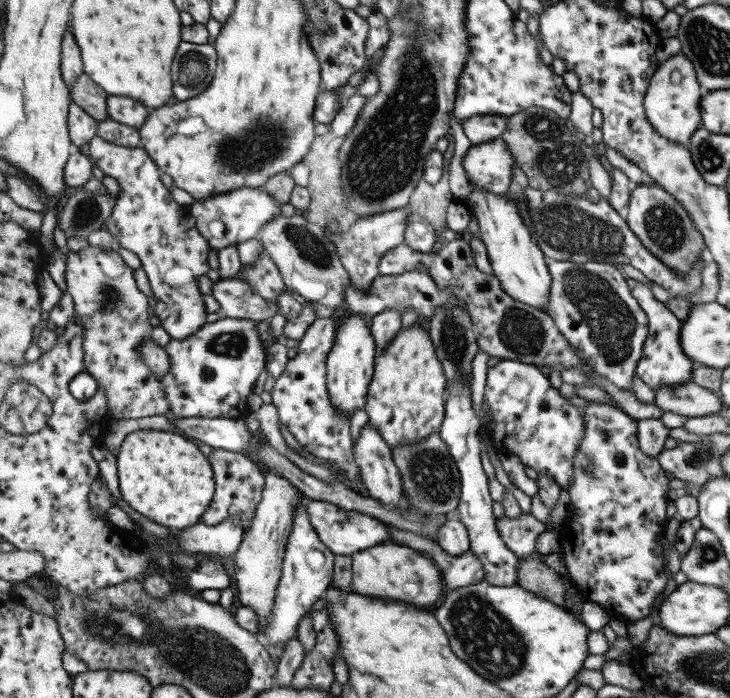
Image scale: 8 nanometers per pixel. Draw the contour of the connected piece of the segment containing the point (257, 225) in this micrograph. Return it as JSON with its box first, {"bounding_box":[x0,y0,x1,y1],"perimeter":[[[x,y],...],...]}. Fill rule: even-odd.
{"bounding_box":[189,187,281,250],"perimeter":[[[246,187],[243,189],[230,190],[229,193],[221,193],[211,198],[195,200],[189,209],[191,214],[198,220],[198,226],[203,236],[209,239],[211,246],[215,250],[221,250],[231,245],[247,242],[258,236],[259,231],[264,228],[268,222],[281,214],[281,204],[276,201],[262,187]],[[213,222],[222,222],[225,227],[224,235],[220,239],[214,239],[211,236],[211,224]]]}

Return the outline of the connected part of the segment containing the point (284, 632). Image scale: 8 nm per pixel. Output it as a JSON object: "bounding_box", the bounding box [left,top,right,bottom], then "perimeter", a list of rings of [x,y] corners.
{"bounding_box":[266,499,336,650],"perimeter":[[[309,499],[303,500],[298,504],[294,512],[294,527],[286,548],[286,558],[282,568],[282,581],[278,586],[278,598],[276,599],[274,608],[274,616],[271,617],[270,624],[266,628],[266,645],[275,645],[282,642],[283,650],[284,645],[295,636],[295,633],[299,636],[298,624],[302,621],[308,610],[313,608],[313,604],[321,598],[321,594],[327,592],[331,582],[333,582],[336,554],[321,540],[318,532],[315,530],[314,524],[311,522],[308,505]]]}

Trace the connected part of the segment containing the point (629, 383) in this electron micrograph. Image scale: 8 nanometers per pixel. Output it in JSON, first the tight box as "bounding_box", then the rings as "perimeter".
{"bounding_box":[547,260,649,388],"perimeter":[[[549,260],[549,268],[554,284],[547,304],[547,313],[555,320],[556,326],[567,338],[567,342],[595,372],[609,378],[619,388],[633,388],[633,374],[639,368],[645,340],[649,340],[649,320],[638,299],[631,292],[623,271],[617,270],[611,263],[576,263],[567,260]]]}

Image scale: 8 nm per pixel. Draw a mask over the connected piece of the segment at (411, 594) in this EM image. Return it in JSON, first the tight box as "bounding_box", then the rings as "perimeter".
{"bounding_box":[351,540,445,608],"perimeter":[[[388,540],[354,553],[352,557],[354,583],[351,589],[359,594],[400,600],[419,608],[433,606],[441,598],[441,594],[445,594],[442,570],[425,552]]]}

